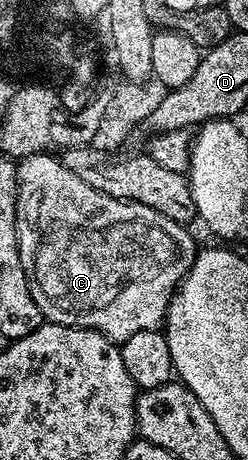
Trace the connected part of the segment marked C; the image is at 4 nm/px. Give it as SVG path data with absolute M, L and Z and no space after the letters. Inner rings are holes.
M56 155L26 156L20 161L18 169L20 199L22 201L37 200L37 232L41 235L41 245L33 256L33 264L31 260L31 287L42 317L51 324L90 328L118 346L124 344L127 338L131 338L131 334L139 334L143 330L160 329L165 323L165 316L169 313L169 304L173 300L173 295L178 292L185 281L185 276L192 270L193 263L197 260L199 244L193 241L192 234L185 229L188 227L182 221L167 218L159 214L159 210L151 210L151 206L136 204L133 200L111 198L95 190L74 169L66 166L62 161L61 165L53 156Z

